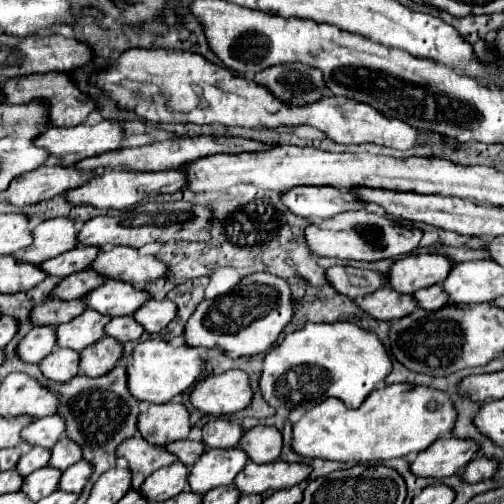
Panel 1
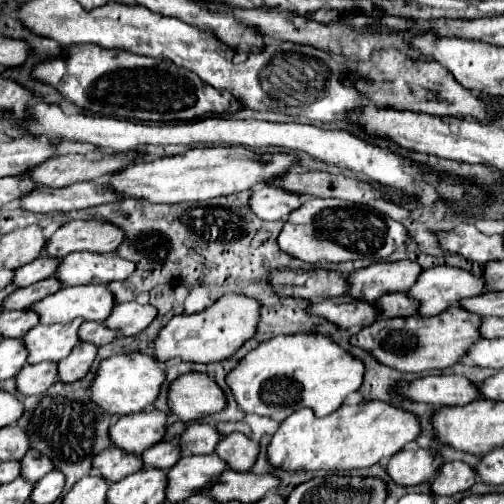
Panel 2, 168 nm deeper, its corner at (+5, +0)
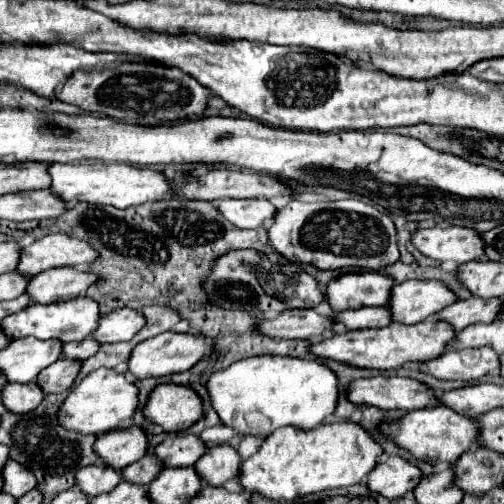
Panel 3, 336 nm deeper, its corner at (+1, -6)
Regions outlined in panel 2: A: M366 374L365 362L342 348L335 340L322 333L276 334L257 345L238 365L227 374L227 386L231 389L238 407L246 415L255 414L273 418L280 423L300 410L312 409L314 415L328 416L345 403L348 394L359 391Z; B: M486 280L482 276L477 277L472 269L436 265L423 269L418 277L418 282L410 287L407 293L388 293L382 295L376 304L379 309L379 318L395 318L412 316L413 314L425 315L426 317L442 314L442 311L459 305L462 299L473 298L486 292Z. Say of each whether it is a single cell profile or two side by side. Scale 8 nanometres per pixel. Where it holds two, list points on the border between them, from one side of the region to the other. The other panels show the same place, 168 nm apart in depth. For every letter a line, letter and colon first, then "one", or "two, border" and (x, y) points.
A: one
B: two, border (406, 295), (412, 297), (418, 304), (418, 313)

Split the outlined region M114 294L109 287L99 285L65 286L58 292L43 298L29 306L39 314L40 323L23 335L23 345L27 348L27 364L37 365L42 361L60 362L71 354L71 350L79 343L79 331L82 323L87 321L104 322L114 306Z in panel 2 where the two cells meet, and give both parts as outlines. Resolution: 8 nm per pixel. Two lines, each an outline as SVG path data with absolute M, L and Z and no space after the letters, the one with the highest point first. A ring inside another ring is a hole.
M103 284L65 286L35 302L29 310L39 314L42 325L66 323L76 318L103 323L117 304L114 300L112 291Z
M76 318L66 323L54 323L49 325L38 324L32 330L23 335L23 345L27 348L27 364L37 365L42 361L60 362L71 354L71 350L79 343L79 331L82 323L87 322L83 318Z

